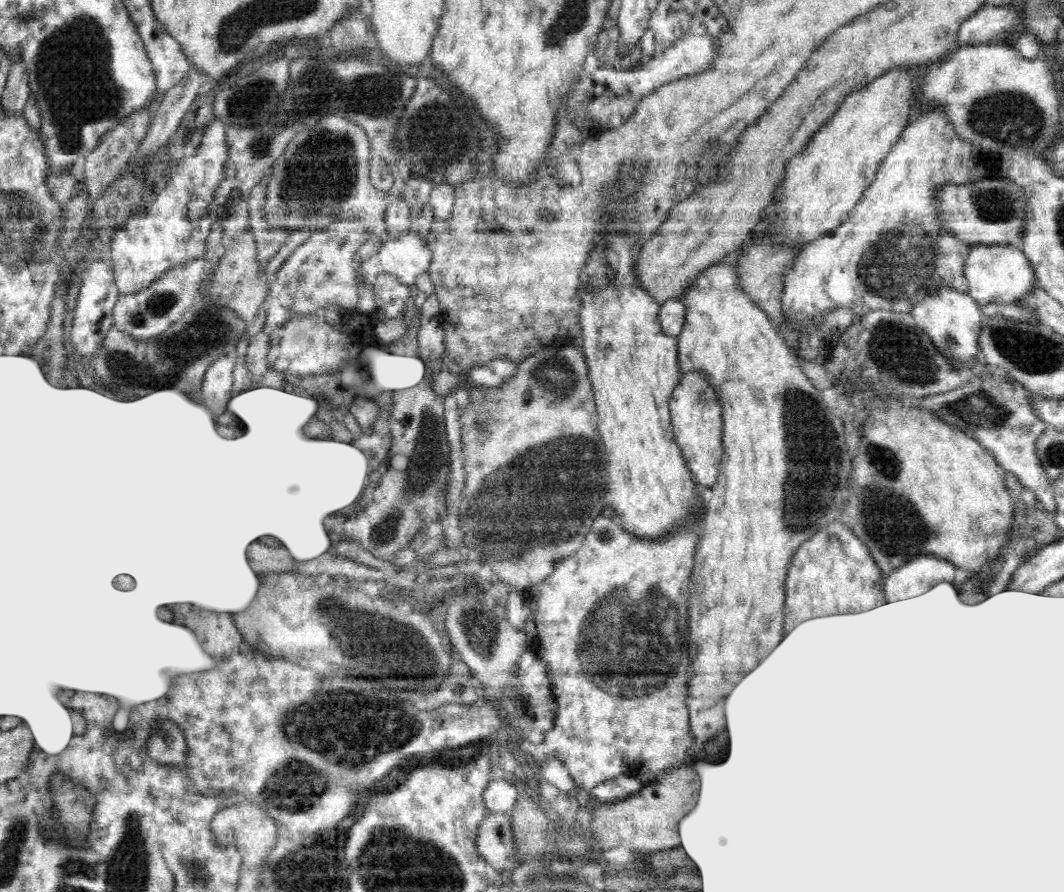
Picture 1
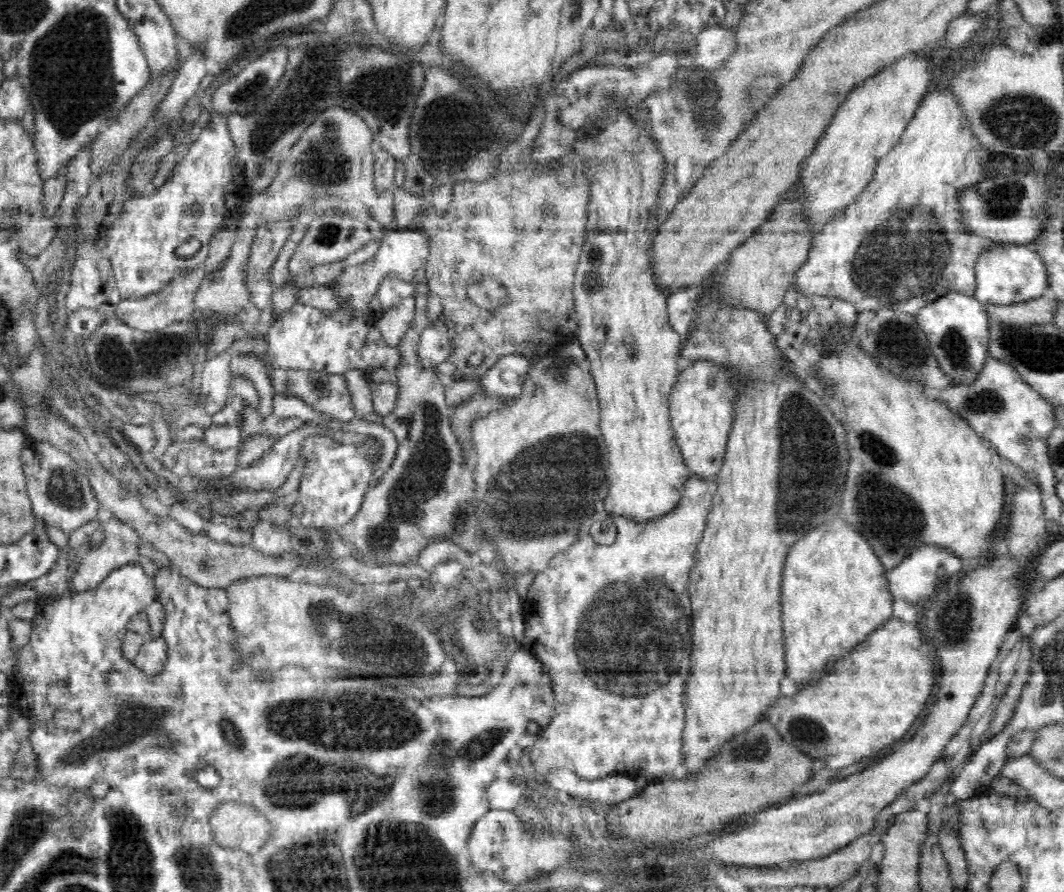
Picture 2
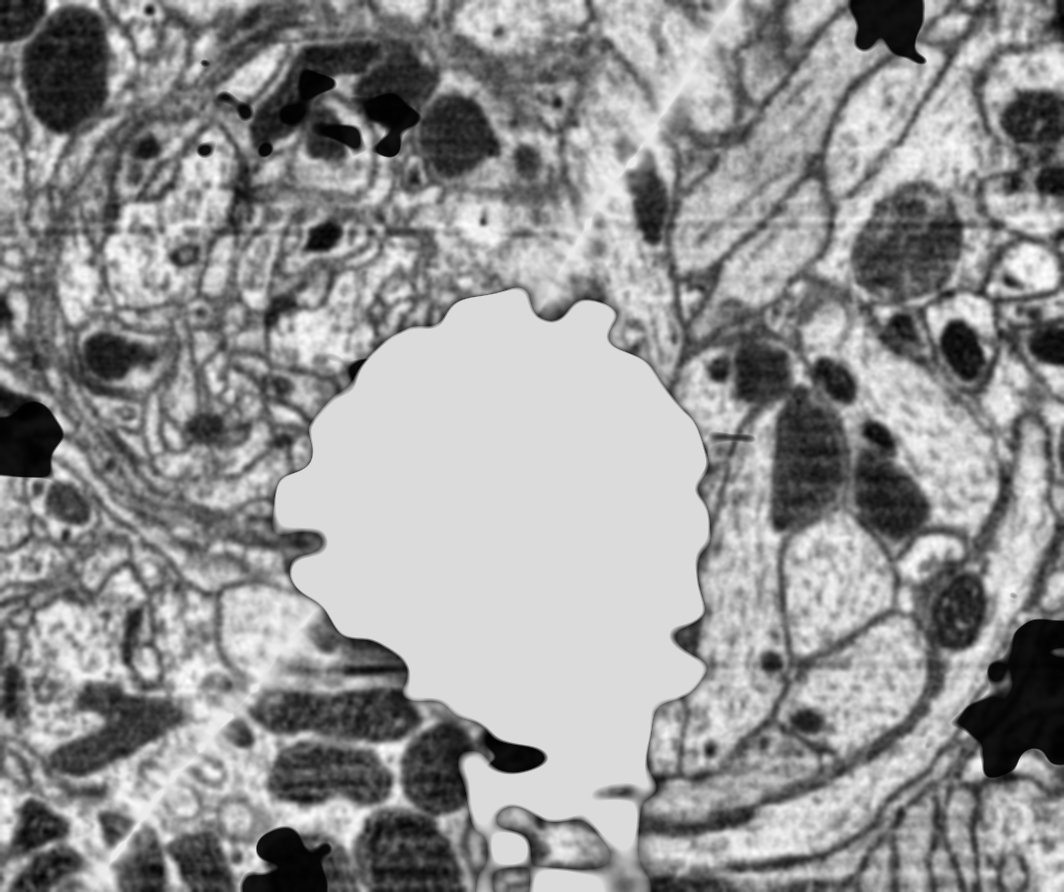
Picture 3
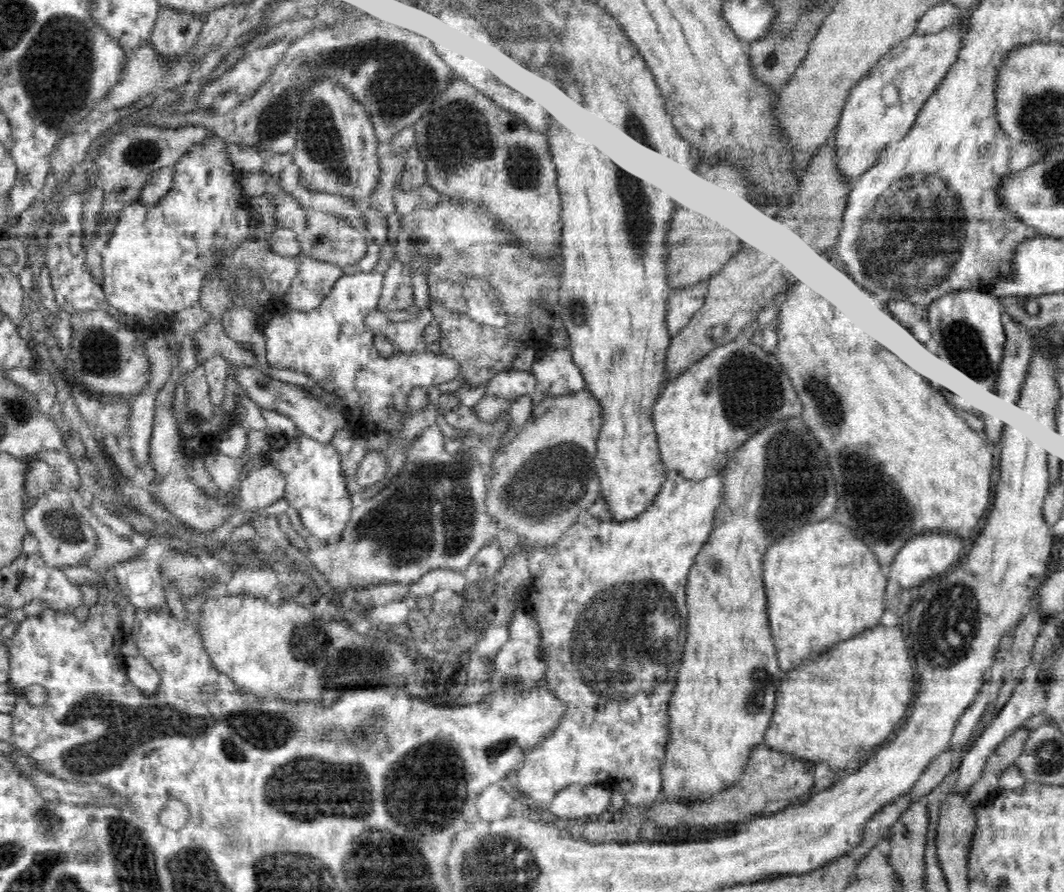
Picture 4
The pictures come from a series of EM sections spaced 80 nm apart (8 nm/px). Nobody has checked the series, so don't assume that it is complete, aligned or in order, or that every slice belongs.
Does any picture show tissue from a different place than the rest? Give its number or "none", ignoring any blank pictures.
none

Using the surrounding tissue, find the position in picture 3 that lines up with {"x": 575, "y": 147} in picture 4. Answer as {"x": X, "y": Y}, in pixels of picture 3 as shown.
{"x": 578, "y": 141}

